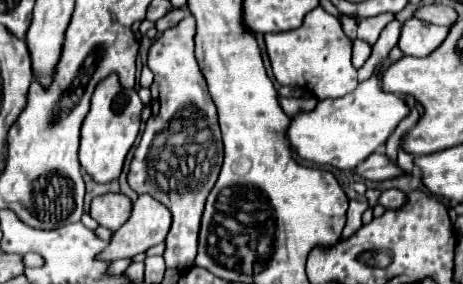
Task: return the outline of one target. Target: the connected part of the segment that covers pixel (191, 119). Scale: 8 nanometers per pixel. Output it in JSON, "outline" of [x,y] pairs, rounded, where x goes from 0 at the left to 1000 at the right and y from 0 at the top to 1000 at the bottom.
{"outline":[[[417,56],[352,113],[326,162],[317,232],[335,261],[326,296],[330,408],[313,437],[313,465],[274,613],[274,641],[296,683],[326,683],[374,754],[374,796],[365,810],[361,880],[352,894],[361,944],[382,944],[421,915],[438,725],[460,648],[469,641],[482,577],[482,500],[469,430],[469,380],[447,324],[447,296],[425,232],[417,176]]]}

